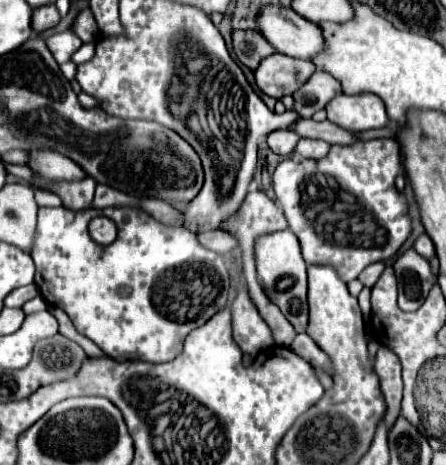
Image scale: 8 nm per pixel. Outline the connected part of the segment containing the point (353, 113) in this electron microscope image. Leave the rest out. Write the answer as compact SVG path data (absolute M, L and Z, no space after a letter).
M339 94L337 98L329 100L329 106L325 106L325 110L329 122L345 126L345 130L353 132L383 128L389 122L383 100L373 94Z

